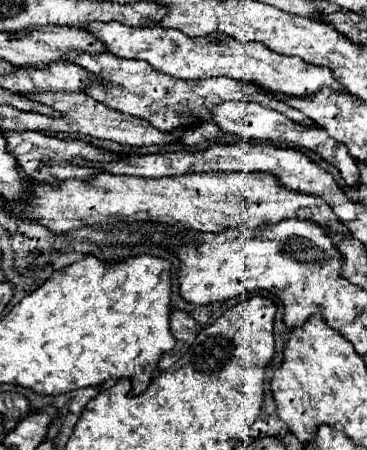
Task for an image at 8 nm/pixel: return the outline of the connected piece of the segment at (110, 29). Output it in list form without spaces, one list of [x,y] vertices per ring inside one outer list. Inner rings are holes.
[[[93,22],[83,26],[91,34],[97,34],[101,42],[105,42],[105,50],[115,54],[117,58],[133,58],[145,60],[155,70],[171,74],[183,80],[203,80],[211,76],[229,76],[235,80],[255,80],[259,86],[281,92],[287,96],[309,96],[321,90],[321,86],[329,86],[333,90],[345,90],[327,68],[309,66],[297,56],[281,56],[259,42],[243,44],[235,38],[223,34],[209,34],[205,38],[187,38],[185,34],[171,28],[129,28],[119,22]]]

